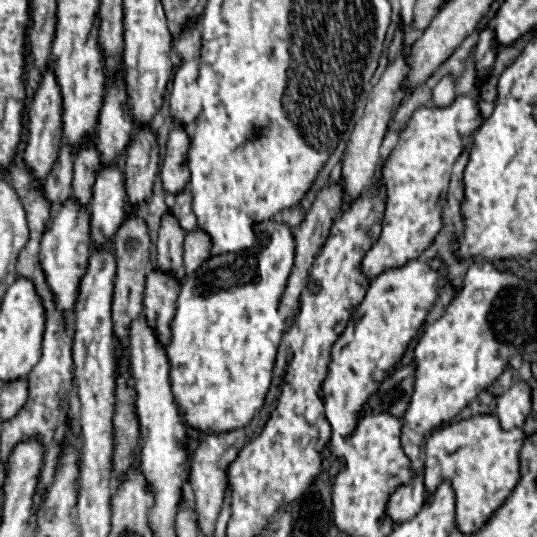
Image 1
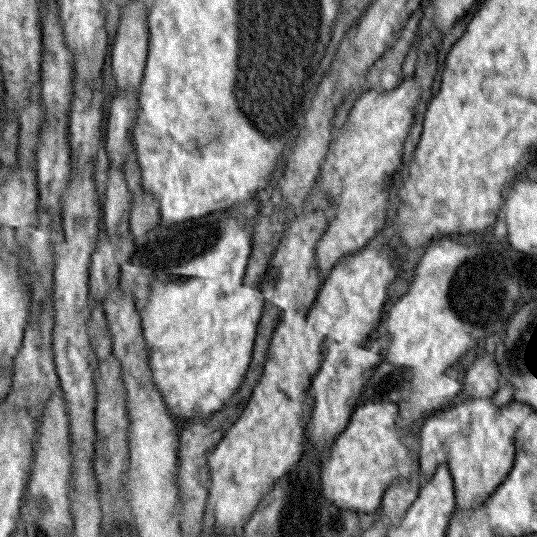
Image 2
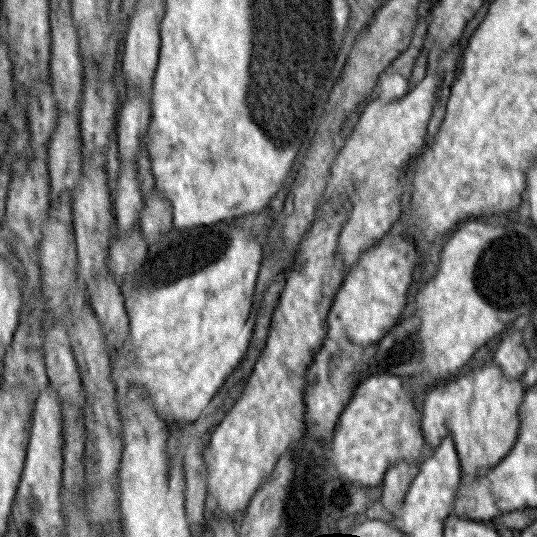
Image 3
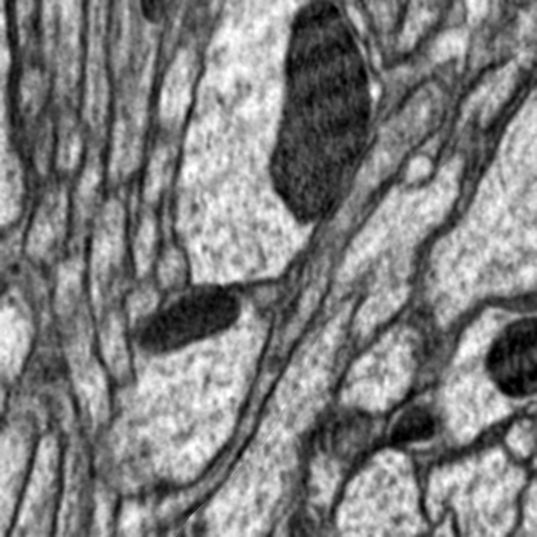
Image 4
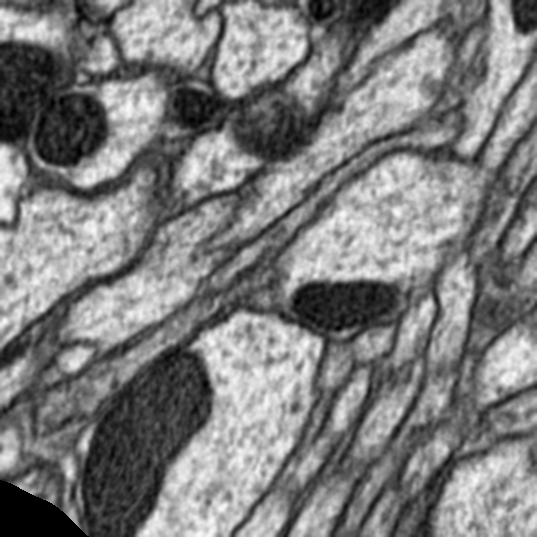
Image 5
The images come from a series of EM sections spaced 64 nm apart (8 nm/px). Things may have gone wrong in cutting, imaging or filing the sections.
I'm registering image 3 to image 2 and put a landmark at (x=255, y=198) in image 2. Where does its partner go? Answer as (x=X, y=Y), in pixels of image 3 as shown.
(x=267, y=205)

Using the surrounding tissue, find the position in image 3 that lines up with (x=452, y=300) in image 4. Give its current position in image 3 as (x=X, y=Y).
(x=432, y=221)

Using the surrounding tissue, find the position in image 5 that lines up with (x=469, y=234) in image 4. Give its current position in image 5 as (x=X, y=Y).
(x=76, y=264)

